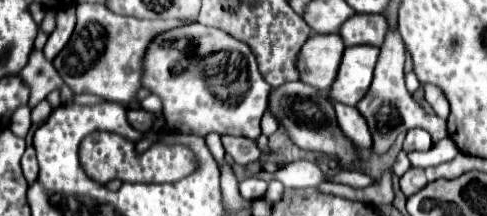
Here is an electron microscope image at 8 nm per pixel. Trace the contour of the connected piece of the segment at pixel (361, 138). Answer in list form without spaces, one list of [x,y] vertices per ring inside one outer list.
[[[331,100],[335,114],[337,114],[337,124],[341,128],[341,132],[345,132],[345,136],[357,146],[357,148],[371,148],[371,134],[369,128],[365,124],[365,118],[357,112],[357,108],[353,106],[345,106],[339,104],[335,100]]]

